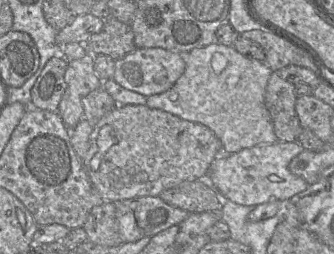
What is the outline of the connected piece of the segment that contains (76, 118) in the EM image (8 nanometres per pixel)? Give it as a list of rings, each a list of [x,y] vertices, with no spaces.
[[[94,55],[69,61],[65,72],[66,90],[59,103],[57,113],[67,128],[74,128],[83,119],[83,98],[91,91],[102,88],[103,82],[94,72]]]

